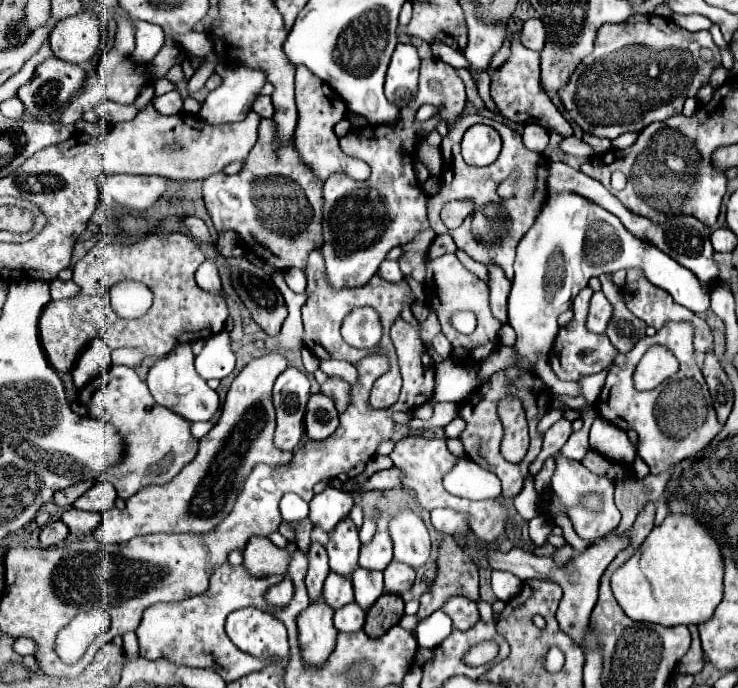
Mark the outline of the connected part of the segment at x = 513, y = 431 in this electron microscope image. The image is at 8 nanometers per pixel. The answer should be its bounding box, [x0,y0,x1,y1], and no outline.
[498,396,529,462]

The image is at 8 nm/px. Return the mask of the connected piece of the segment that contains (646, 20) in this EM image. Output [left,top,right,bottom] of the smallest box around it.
[558,14,722,138]

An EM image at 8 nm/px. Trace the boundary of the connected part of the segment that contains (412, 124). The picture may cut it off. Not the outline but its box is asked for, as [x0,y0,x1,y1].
[322,58,466,288]

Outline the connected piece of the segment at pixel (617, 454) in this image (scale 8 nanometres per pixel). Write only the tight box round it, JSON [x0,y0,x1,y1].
[590,418,636,464]

